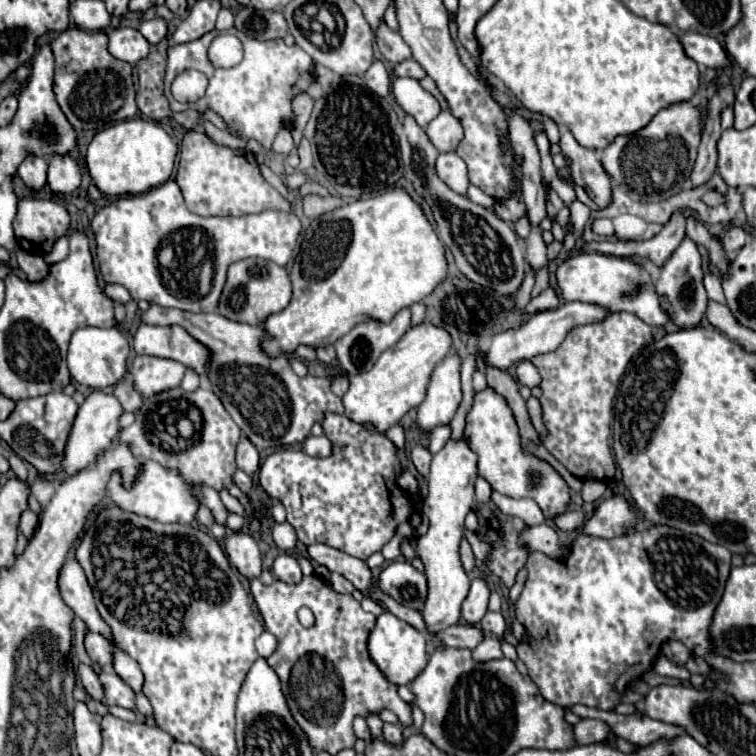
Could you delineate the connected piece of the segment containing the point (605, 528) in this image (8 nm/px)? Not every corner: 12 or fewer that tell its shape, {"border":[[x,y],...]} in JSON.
{"border":[[620,494],[598,504],[584,534],[614,538],[634,526]]}

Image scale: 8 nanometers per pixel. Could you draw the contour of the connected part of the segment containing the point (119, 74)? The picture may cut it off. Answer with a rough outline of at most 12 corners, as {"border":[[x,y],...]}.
{"border":[[104,30],[60,32],[54,94],[76,130],[138,114]]}

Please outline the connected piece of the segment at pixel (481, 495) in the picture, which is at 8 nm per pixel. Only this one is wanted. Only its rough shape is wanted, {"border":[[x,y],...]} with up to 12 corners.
{"border":[[484,478],[476,480],[476,500],[488,502],[490,484]]}

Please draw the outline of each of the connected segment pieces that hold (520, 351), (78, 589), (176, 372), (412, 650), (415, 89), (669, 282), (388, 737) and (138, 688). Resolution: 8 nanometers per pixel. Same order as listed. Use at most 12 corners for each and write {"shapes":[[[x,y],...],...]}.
{"shapes":[[[566,302],[536,312],[518,330],[492,338],[486,364],[552,352],[572,326],[602,320],[608,310]],[[68,558],[58,576],[64,602],[92,632],[112,640],[96,610],[78,560]],[[136,356],[136,390],[144,398],[180,386],[184,364]],[[382,612],[368,652],[384,676],[410,684],[428,662],[426,636]],[[396,78],[392,94],[426,128],[440,114],[438,100],[414,78]],[[686,236],[664,264],[656,292],[678,326],[706,312],[702,258]],[[384,724],[384,740],[388,744],[404,742],[402,728]],[[116,648],[114,670],[134,692],[144,674],[128,654]]]}

